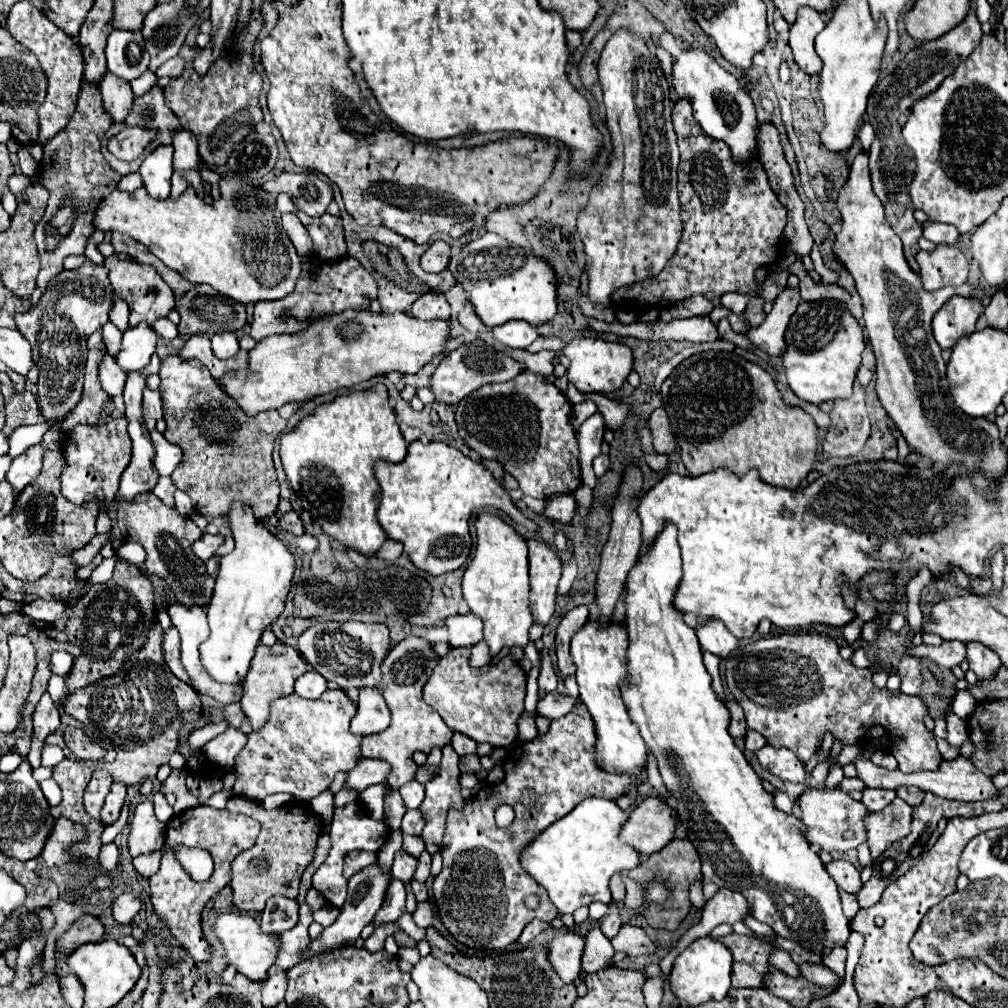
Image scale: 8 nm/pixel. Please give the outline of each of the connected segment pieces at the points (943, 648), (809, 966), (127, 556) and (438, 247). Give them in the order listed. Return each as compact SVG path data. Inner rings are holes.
M953 640L953 642L943 642L941 646L925 646L925 644L913 646L911 656L929 658L929 660L937 662L939 666L953 668L953 666L961 664L963 660L967 660L967 650L965 650L965 644Z
M804 963L799 969L801 974L815 985L837 989L841 983L837 974L823 964Z
M124 542L117 550L116 555L137 566L145 562L146 552L142 546L135 542Z
M437 240L421 256L421 268L425 272L443 272L447 268L447 264L449 264L449 258L451 258L449 244L443 242L443 240Z

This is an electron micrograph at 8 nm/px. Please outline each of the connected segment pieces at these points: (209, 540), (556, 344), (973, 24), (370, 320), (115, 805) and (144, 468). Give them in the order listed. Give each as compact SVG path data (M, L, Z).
M203 534L197 544L193 544L193 554L199 558L199 560L209 560L213 556L213 552L223 544L223 538L221 536L211 536L211 534Z
M537 338L527 350L529 350L529 352L539 352L539 348L547 348L547 350L559 352L559 350L565 348L565 342L559 340L559 338Z
M971 8L959 26L955 26L953 30L943 34L941 38L919 44L915 50L911 50L899 62L897 70L893 74L889 74L887 78L883 78L869 96L867 116L869 116L871 126L875 128L875 140L869 150L869 170L871 170L873 192L883 202L885 218L891 224L891 228L897 232L897 236L901 238L903 254L905 254L911 270L915 270L915 272L917 272L915 254L919 252L917 240L923 234L923 226L913 218L915 206L909 198L909 184L915 176L915 160L913 160L913 154L901 136L901 126L897 124L897 118L903 112L907 112L911 108L911 104L917 102L921 96L937 90L941 80L947 74L951 74L973 52L973 48L977 48L981 36L983 36L981 24L977 20L975 8Z
M345 310L341 314L331 314L319 318L309 328L293 334L293 336L267 336L257 342L257 346L249 352L249 364L243 370L227 372L217 382L219 386L239 404L239 408L247 416L257 416L265 410L277 410L287 402L305 402L315 396L323 396L335 392L339 388L351 388L359 382L365 382L373 376L385 376L389 372L415 374L425 364L433 360L433 356L445 350L449 342L449 322L447 320L429 320L421 322L409 314L373 314L371 310Z
M113 784L111 786L111 792L103 804L103 810L101 810L101 822L105 826L113 824L119 814L121 814L121 808L123 808L123 800L125 800L125 792L127 792L127 786L125 784Z
M153 354L147 368L143 372L133 372L133 374L127 374L127 384L125 384L125 392L123 392L123 398L125 398L125 416L127 416L127 434L131 438L131 444L133 444L133 456L131 456L131 462L129 466L125 468L123 476L121 476L121 484L119 484L119 496L123 496L125 500L131 500L133 494L139 494L139 492L145 492L145 488L153 490L157 480L159 480L159 474L153 466L153 458L155 458L155 448L153 448L153 442L149 438L149 432L147 432L147 426L143 422L143 408L141 408L141 396L143 396L143 388L145 388L145 378L147 374L157 374L159 372L159 356Z

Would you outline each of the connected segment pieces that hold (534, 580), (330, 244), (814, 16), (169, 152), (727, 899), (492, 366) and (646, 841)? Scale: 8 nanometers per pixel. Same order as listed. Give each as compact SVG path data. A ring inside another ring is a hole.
M531 538L529 542L529 574L531 574L531 612L533 620L547 624L553 616L557 584L561 578L561 558L551 544Z
M297 212L297 216L303 222L303 226L307 228L309 236L313 238L315 256L319 256L321 260L327 260L327 262L335 262L347 254L341 218L335 218L331 214L311 218L303 212Z
M805 6L797 12L797 20L789 30L789 46L793 50L795 62L807 74L819 74L821 72L823 64L815 52L813 40L823 28L825 28L825 22L821 20L819 12Z
M157 146L139 168L143 176L143 186L153 198L165 200L171 190L171 174L173 174L173 148Z
M721 888L703 908L701 912L701 922L695 924L693 928L689 928L681 940L679 940L679 948L687 948L693 940L697 938L705 938L709 936L709 932L719 926L719 924L735 924L741 922L745 916L751 914L751 906L749 902L743 898L741 892L733 892L729 888Z
M475 340L469 344L459 346L457 350L449 352L441 364L437 366L433 378L431 378L431 390L437 398L437 402L443 404L457 404L459 400L463 400L465 396L469 396L471 392L479 390L485 384L493 384L493 382L507 382L513 380L517 374L521 374L525 370L525 366L521 362L517 362L515 358L511 358L509 354L505 354L503 350L495 350L493 346L485 344L483 340Z
M645 798L635 810L629 812L629 820L621 830L621 840L631 844L641 856L649 856L649 854L665 848L667 842L673 840L677 826L679 826L677 812L667 800L663 800L663 798Z

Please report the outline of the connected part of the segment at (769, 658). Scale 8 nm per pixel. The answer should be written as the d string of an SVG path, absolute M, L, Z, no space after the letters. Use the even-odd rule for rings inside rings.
M777 634L771 638L761 638L757 642L743 644L735 652L731 652L723 660L723 670L727 690L743 708L747 726L763 734L771 746L789 748L797 754L801 762L809 762L813 758L827 732L837 738L843 746L863 746L863 738L867 742L887 740L889 752L897 758L901 772L937 770L943 760L937 750L933 732L929 732L923 724L923 718L927 716L927 704L919 696L907 696L901 690L893 692L887 688L875 688L871 682L871 670L855 668L851 660L843 660L839 656L837 642L829 636Z

